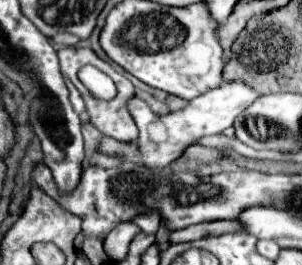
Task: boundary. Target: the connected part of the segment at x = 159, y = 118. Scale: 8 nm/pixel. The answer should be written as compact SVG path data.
M223 82L221 86L207 90L205 94L193 98L187 106L167 112L167 114L155 114L141 98L133 98L129 102L129 112L139 128L139 138L133 142L120 142L110 137L101 139L99 152L115 157L121 157L129 162L135 162L139 166L145 166L149 170L163 170L167 168L173 160L181 156L181 152L195 140L203 136L213 136L221 134L225 128L224 134L232 137L235 135L235 129L231 126L237 114L241 114L253 100L257 98L257 92L243 82Z

